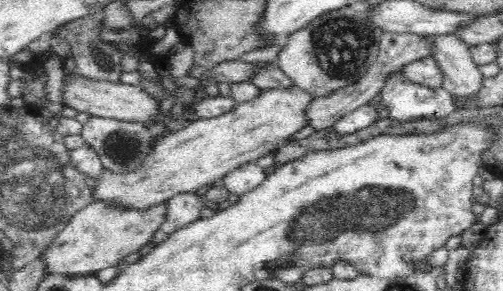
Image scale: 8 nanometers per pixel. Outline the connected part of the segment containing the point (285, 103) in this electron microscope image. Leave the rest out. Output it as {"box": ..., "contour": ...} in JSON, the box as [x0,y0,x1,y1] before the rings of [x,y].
{"box":[94,85,313,210],"contour":[[[294,85],[287,90],[263,91],[260,97],[239,103],[233,112],[217,118],[194,118],[182,130],[163,134],[138,170],[122,174],[102,170],[96,179],[94,201],[146,210],[176,194],[196,192],[205,185],[221,183],[231,170],[273,154],[286,144],[287,138],[306,127],[306,110],[313,100],[312,95]]]}

